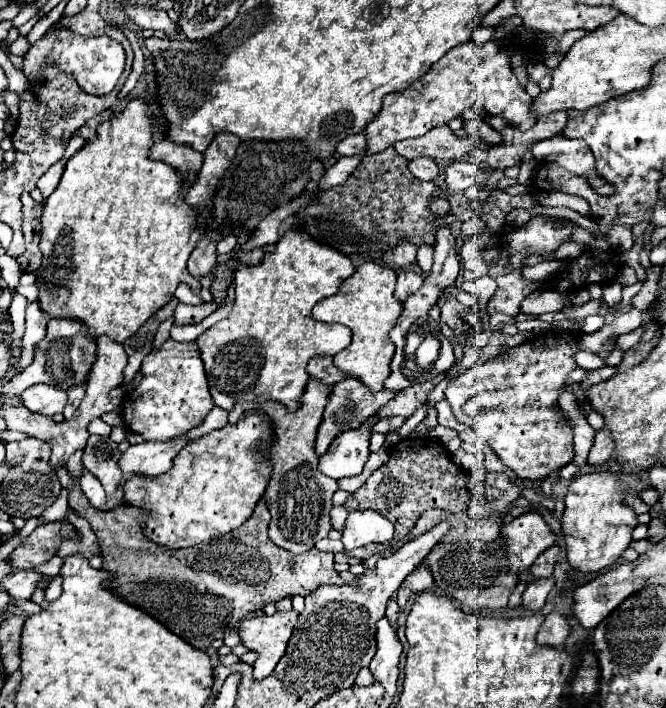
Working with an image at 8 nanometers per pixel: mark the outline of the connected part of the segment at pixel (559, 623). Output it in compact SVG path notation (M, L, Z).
M552 611L550 615L546 615L546 619L544 619L544 623L542 623L536 639L542 645L554 645L554 647L558 647L558 645L562 645L566 641L568 633L570 633L568 619L562 613Z

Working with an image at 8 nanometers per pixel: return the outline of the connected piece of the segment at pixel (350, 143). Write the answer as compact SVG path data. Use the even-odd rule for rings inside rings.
M356 133L356 135L348 135L346 139L342 139L338 145L336 145L336 153L338 155L358 155L362 153L366 147L366 139L362 133Z

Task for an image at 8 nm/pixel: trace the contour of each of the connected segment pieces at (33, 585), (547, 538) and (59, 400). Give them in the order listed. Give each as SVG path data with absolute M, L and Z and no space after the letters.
M22 569L14 575L8 575L2 581L2 589L10 593L12 599L30 599L40 583L50 583L52 577L38 573L36 569Z
M528 511L512 519L502 527L502 537L506 539L506 549L512 553L510 569L516 573L528 569L544 549L556 543L556 535L540 511Z
M42 383L28 387L22 393L22 405L26 405L34 413L42 413L42 415L48 415L48 417L62 413L66 403L68 403L66 391L50 387L50 385L42 385Z

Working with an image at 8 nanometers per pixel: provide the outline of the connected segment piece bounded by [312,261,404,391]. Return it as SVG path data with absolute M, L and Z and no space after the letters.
M364 263L356 273L340 287L336 295L318 301L312 309L314 319L326 323L342 323L352 329L352 343L334 355L334 365L344 371L344 375L362 379L372 391L380 391L386 377L390 377L390 361L394 357L394 343L388 339L388 331L394 327L402 315L404 305L394 297L396 271L380 263Z

